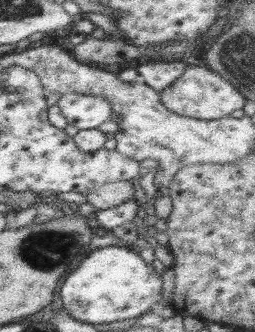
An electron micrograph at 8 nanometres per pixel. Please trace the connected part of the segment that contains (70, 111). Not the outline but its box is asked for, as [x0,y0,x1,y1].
[56,92,113,130]

